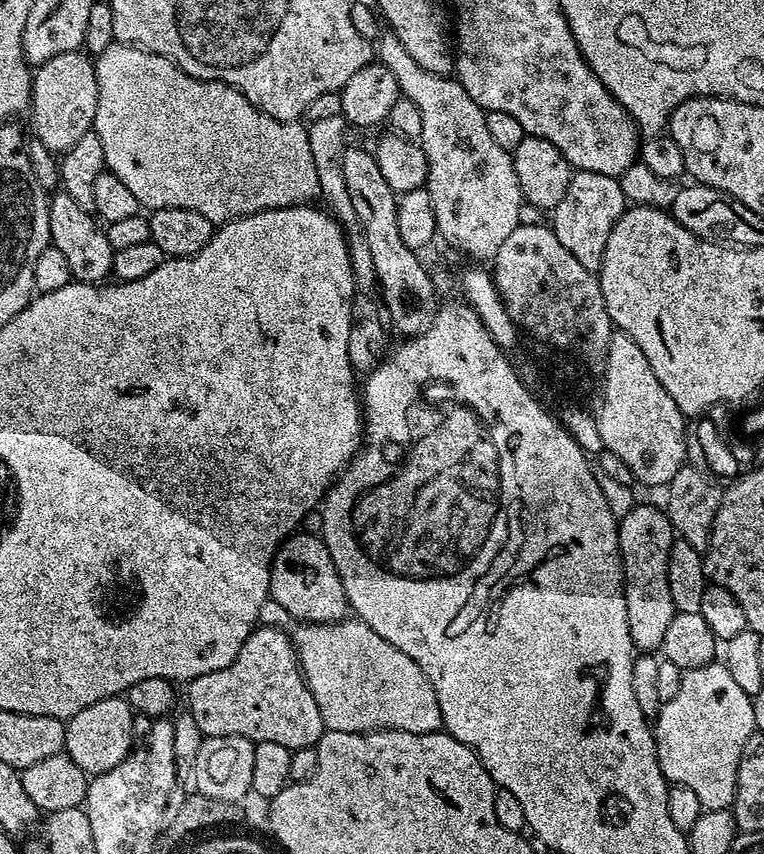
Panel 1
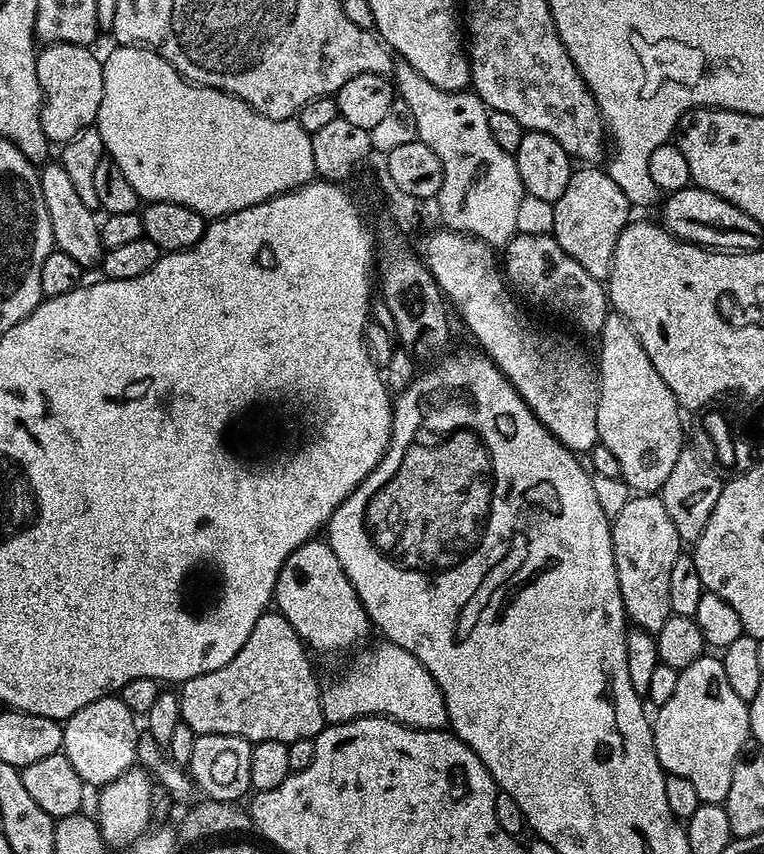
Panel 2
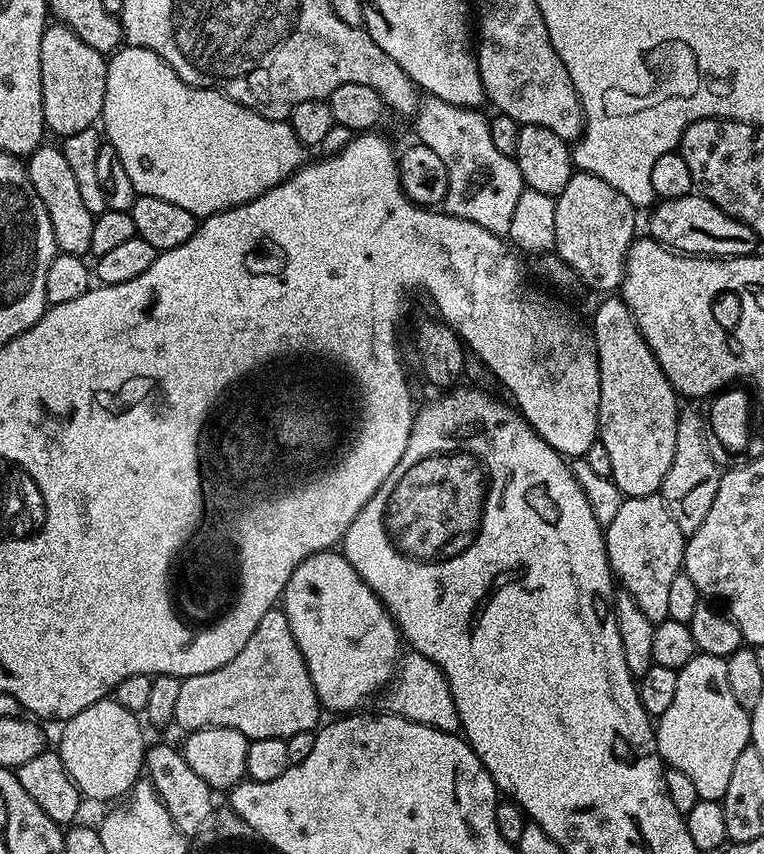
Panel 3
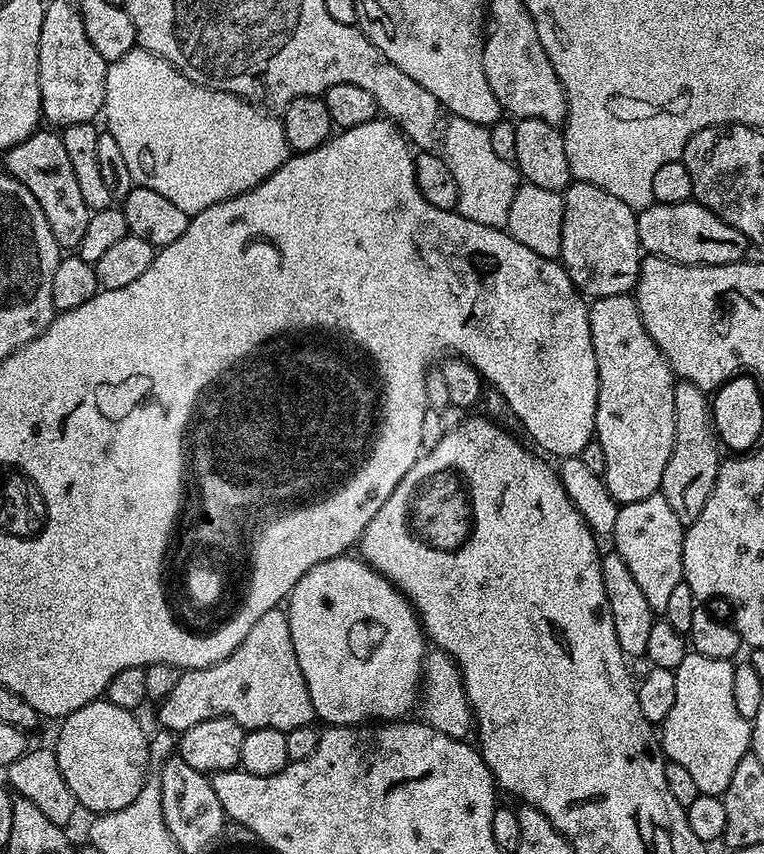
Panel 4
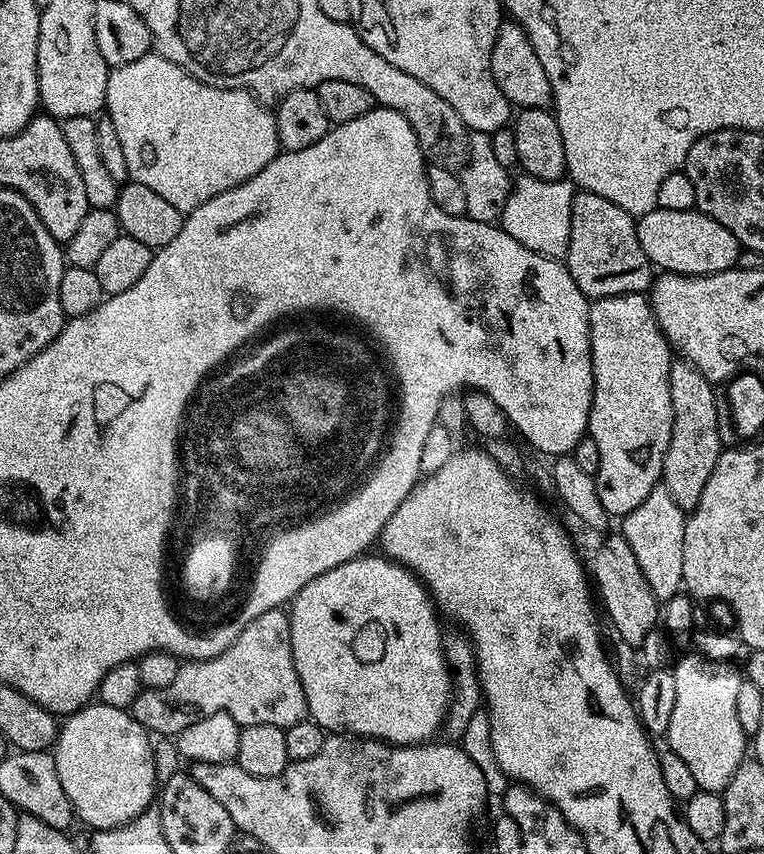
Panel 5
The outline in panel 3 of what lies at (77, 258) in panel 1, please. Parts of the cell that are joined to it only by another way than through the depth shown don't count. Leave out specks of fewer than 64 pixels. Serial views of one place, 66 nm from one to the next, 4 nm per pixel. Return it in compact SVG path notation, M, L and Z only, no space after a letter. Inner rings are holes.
M45 142L32 151L27 157L26 167L28 177L38 194L42 198L42 206L46 206L46 214L50 218L50 226L54 230L56 246L60 252L74 254L81 258L90 253L90 238L94 235L96 216L82 202L82 194L78 191L78 182L66 163L63 147L56 148L51 142Z

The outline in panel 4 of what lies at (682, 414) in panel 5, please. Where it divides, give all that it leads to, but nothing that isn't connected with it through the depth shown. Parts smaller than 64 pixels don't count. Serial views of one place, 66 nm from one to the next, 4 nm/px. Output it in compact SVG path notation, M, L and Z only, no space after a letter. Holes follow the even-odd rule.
M687 382L677 383L674 390L674 450L670 462L666 462L666 471L662 473L659 495L670 502L678 522L685 526L692 524L702 514L710 490L718 478L722 463L721 445L718 443L716 427L712 424L712 405L709 393Z

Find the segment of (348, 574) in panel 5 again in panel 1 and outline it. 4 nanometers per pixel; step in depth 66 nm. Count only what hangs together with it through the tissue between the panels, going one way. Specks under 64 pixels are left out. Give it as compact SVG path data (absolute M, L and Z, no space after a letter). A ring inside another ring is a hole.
M305 530L282 541L272 559L270 586L271 600L278 602L293 621L306 624L335 624L349 615L346 590L342 590L342 578L330 558L330 550L319 535L311 536Z

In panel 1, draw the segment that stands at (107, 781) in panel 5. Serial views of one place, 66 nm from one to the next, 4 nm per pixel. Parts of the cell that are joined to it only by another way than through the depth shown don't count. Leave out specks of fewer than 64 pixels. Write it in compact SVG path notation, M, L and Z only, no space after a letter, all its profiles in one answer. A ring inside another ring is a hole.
M111 696L102 702L94 702L94 706L78 710L78 714L66 721L64 751L70 758L74 758L74 762L78 762L78 766L82 766L82 770L88 773L89 777L102 774L118 766L118 762L125 760L128 753L133 751L132 719L134 713L127 699Z

